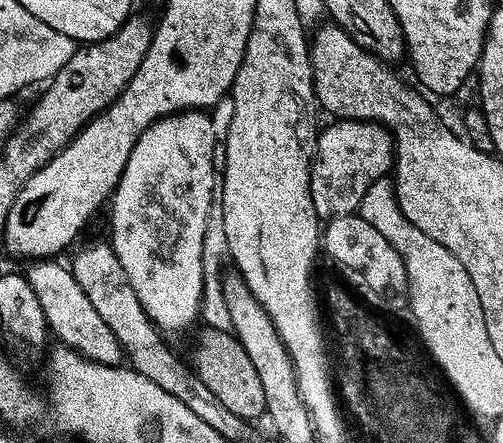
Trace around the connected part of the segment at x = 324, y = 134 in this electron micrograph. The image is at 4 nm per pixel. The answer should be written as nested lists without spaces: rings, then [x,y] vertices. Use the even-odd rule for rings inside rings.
[[[331,120],[327,129],[319,128],[314,138],[314,156],[310,159],[310,194],[319,219],[357,214],[360,203],[374,181],[383,180],[394,164],[394,138],[388,128],[372,121]]]

